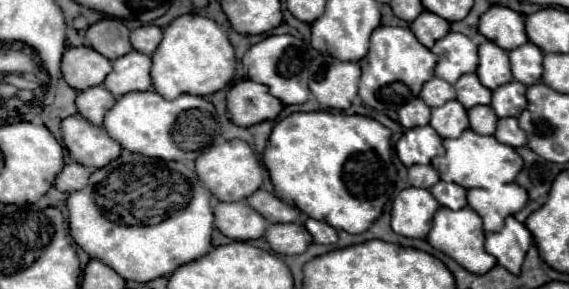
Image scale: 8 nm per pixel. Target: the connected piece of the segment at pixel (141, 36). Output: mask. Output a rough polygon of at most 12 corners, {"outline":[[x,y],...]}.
{"outline":[[157,25],[131,31],[135,51],[151,55],[163,33]]}

